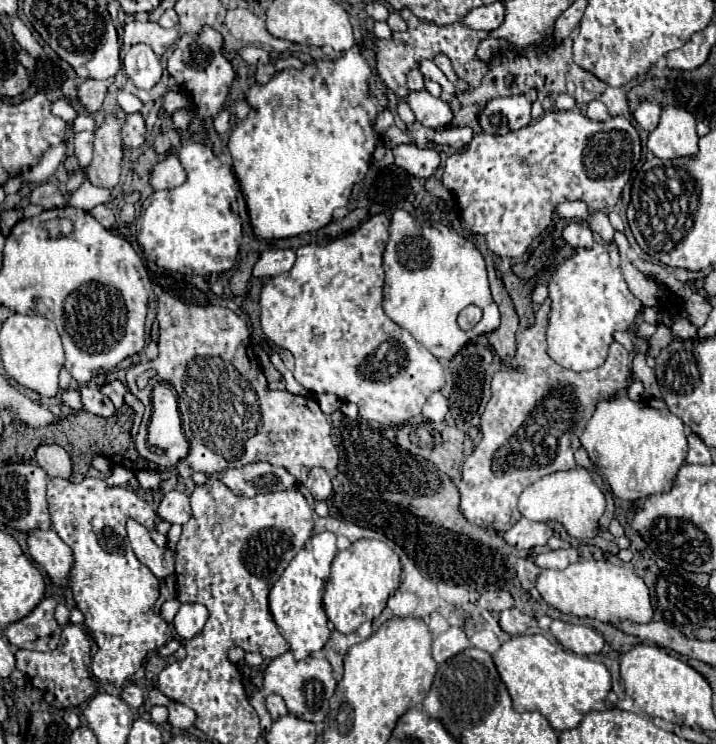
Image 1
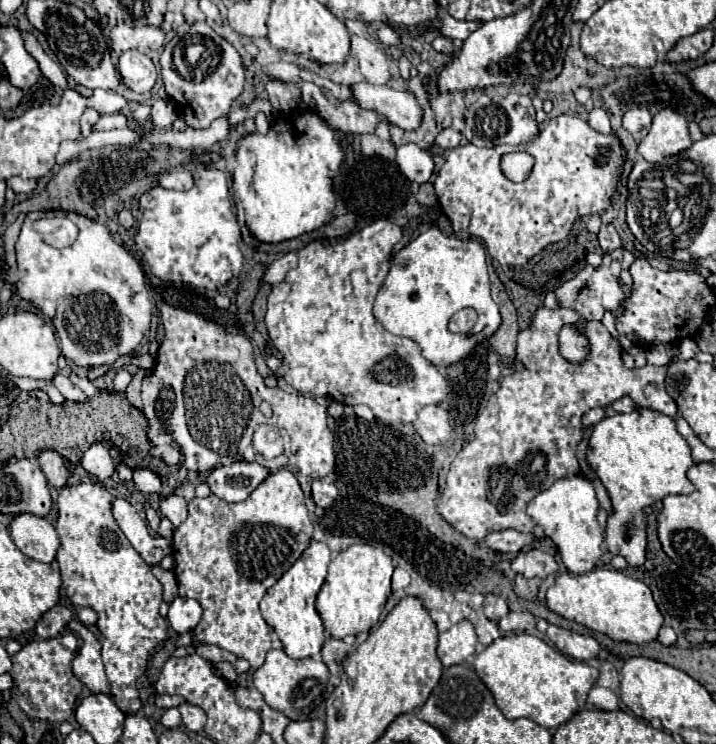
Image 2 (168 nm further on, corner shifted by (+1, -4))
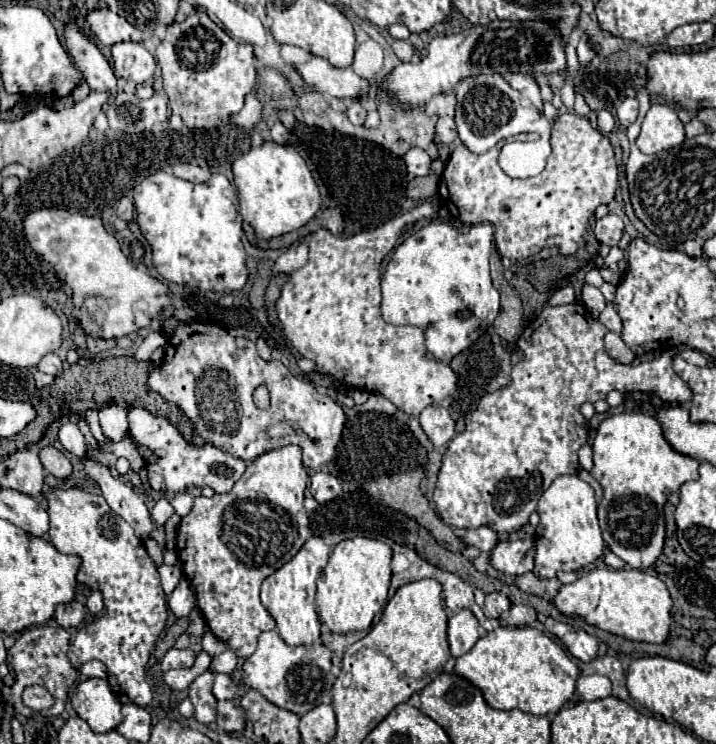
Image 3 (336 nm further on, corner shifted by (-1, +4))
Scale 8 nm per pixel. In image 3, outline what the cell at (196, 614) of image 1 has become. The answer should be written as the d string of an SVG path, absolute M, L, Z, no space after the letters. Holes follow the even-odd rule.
M182 579L178 587L172 591L172 595L168 597L168 607L176 617L188 617L188 613L196 607L194 589L186 579Z

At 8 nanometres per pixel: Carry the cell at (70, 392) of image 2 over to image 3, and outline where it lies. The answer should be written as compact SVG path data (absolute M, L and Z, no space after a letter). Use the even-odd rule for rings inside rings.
M48 353L48 355L44 355L40 359L36 369L42 371L42 373L54 373L54 375L58 375L62 371L62 361L60 361L60 357L56 353Z

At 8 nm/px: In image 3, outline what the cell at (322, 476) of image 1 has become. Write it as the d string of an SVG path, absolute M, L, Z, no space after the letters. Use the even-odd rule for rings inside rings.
M318 471L310 477L310 493L318 503L326 503L326 501L340 497L342 487L334 475Z

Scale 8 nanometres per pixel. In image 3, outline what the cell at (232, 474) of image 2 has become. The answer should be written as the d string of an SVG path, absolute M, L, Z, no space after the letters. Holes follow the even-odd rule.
M132 405L126 407L126 413L128 413L130 439L142 447L148 447L158 457L154 465L146 465L148 483L152 491L180 493L190 487L210 485L216 493L228 493L232 485L242 477L246 469L246 463L242 459L236 459L230 453L216 449L212 443L204 443L204 445L188 443L166 417L156 417L148 409L132 407Z

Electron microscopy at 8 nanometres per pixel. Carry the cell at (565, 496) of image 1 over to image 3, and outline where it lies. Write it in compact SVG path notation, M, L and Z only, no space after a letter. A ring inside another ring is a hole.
M578 475L558 477L538 501L540 523L536 527L536 553L532 573L540 579L554 579L558 571L578 571L604 553L604 541L596 517L594 489Z

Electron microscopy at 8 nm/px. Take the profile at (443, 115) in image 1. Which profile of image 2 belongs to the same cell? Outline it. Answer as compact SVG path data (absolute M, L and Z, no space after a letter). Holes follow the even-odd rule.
M372 83L352 85L352 91L360 107L376 111L400 129L414 131L422 123L422 107L410 91Z

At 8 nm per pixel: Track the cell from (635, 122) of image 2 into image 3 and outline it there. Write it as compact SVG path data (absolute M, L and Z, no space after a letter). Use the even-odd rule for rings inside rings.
M634 97L624 99L622 105L616 111L616 117L618 117L618 123L620 125L624 125L624 127L632 125L636 121L636 117L638 117L638 101Z

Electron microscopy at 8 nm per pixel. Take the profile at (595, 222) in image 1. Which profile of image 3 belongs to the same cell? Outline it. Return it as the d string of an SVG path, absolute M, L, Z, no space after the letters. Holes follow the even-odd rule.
M606 215L602 219L596 219L594 235L600 243L606 243L606 245L614 247L614 245L618 245L622 233L624 233L624 223L618 215Z

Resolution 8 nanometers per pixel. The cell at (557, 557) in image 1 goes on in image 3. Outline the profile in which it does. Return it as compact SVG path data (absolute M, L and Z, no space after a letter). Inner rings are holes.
M500 539L490 551L490 565L504 575L522 575L534 567L534 541Z

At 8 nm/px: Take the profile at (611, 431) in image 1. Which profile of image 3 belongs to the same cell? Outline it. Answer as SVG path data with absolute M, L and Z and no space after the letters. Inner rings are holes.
M646 411L618 413L604 419L596 429L592 449L594 449L594 467L590 473L594 475L594 479L600 483L604 491L604 497L598 503L598 521L600 521L604 543L632 569L648 569L660 557L666 539L664 503L668 501L670 493L676 493L680 489L680 485L694 481L698 477L700 463L692 457L676 453L664 439L660 423Z

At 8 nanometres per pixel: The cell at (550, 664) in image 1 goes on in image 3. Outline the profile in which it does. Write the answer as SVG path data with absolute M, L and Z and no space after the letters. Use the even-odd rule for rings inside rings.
M498 627L490 631L486 637L480 637L476 645L462 657L456 659L454 673L468 679L472 685L476 685L486 703L494 709L520 709L532 715L550 715L558 713L562 703L566 703L574 693L574 683L580 675L574 661L564 653L564 649L554 643L548 635L544 635L538 629L532 627Z

